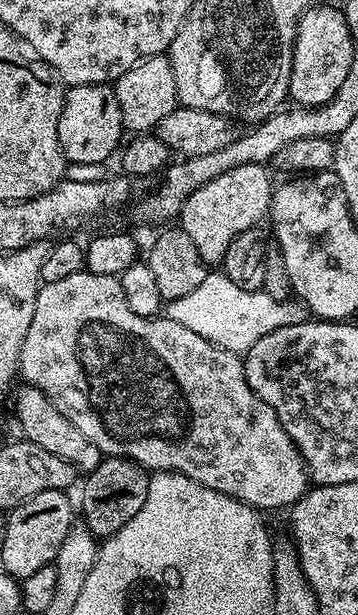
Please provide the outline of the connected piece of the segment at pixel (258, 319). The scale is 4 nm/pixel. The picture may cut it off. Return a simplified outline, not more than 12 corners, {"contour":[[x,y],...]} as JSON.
{"contour":[[213,270],[168,301],[170,320],[228,352],[305,322],[293,298]]}

